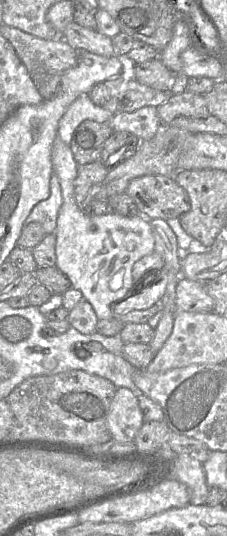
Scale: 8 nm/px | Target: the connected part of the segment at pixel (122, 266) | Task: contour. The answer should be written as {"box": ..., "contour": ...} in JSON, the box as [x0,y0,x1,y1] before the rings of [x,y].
{"box":[51,137,155,320],"contour":[[[56,137],[51,152],[53,172],[57,174],[63,196],[59,210],[56,236],[56,267],[70,280],[71,287],[82,292],[99,320],[114,317],[112,305],[124,297],[133,285],[132,268],[136,261],[155,251],[155,238],[150,222],[139,215],[126,217],[115,212],[88,215],[82,211],[74,196],[74,180],[78,176],[70,145]]]}

